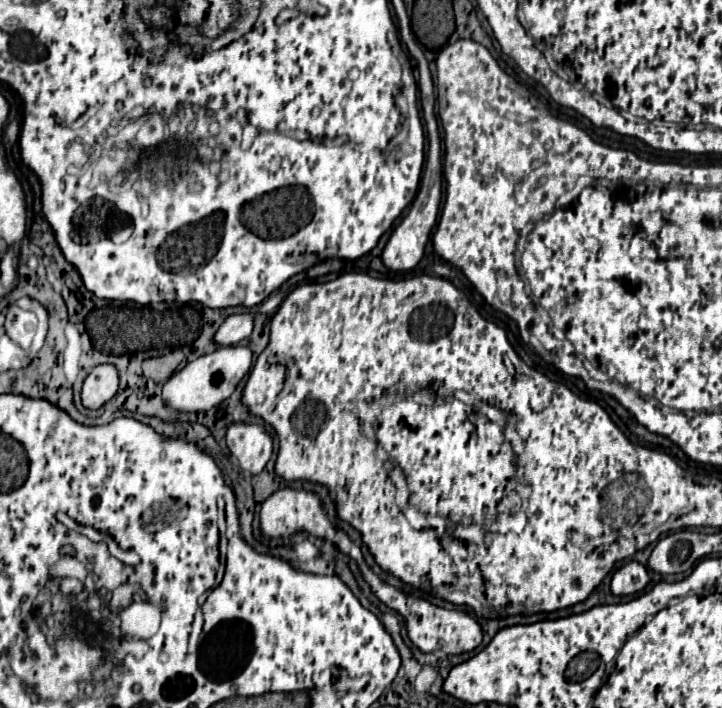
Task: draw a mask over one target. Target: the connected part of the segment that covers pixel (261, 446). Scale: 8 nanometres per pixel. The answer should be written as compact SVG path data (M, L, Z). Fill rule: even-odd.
M232 422L226 432L226 444L242 470L250 474L262 472L274 450L274 442L266 426L252 422Z

